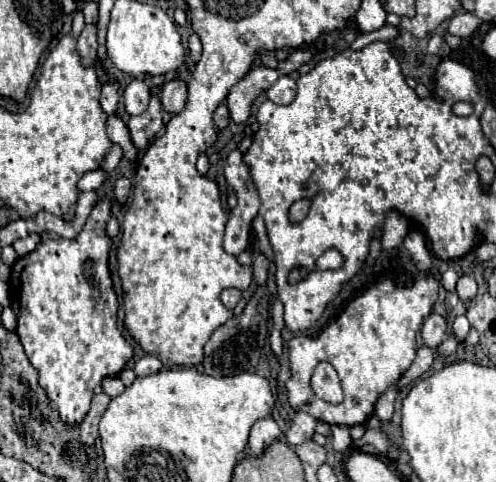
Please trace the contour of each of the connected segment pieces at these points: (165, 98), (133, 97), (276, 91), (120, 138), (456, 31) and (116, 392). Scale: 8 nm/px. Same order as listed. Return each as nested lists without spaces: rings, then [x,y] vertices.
[[[181,79],[167,81],[161,87],[159,97],[161,97],[161,105],[167,113],[179,113],[185,105],[185,99],[187,99],[187,85]]]
[[[133,79],[133,85],[129,85],[129,115],[139,115],[147,109],[151,97],[151,89],[145,81]]]
[[[285,75],[285,77],[279,77],[273,87],[267,89],[267,99],[271,99],[277,105],[287,105],[295,99],[295,93],[297,93],[295,81]]]
[[[115,111],[113,115],[109,115],[107,119],[107,135],[113,143],[121,145],[121,149],[125,151],[125,157],[127,159],[135,159],[137,157],[137,149],[133,147],[131,139],[129,139],[129,131],[127,131],[127,125],[123,123],[119,111]]]
[[[471,11],[455,13],[455,15],[449,19],[449,33],[451,33],[451,35],[457,35],[457,37],[469,37],[477,27],[479,27],[479,19],[477,19],[477,15],[471,13]]]
[[[117,376],[103,379],[103,383],[101,383],[101,385],[103,385],[103,391],[105,391],[107,395],[111,395],[111,397],[117,397],[125,390],[125,385]]]

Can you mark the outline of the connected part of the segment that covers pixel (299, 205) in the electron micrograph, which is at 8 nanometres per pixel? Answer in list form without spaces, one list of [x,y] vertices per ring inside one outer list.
[[[308,198],[301,199],[300,201],[295,202],[289,210],[290,221],[292,223],[298,223],[302,221],[306,217],[310,205],[311,200]]]

